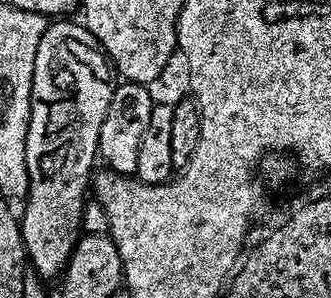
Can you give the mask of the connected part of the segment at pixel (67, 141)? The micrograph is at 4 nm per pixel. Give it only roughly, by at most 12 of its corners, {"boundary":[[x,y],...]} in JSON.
{"boundary":[[71,18],[33,66],[26,259],[62,273],[81,235],[112,65]]}

